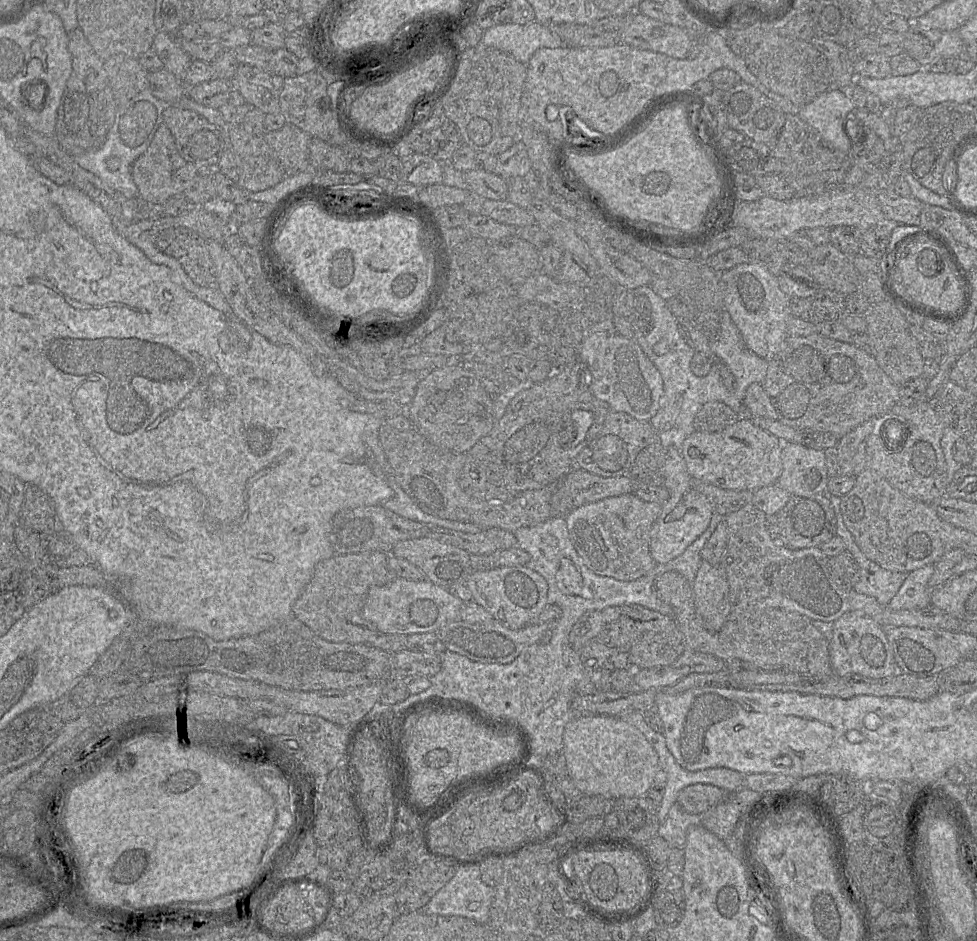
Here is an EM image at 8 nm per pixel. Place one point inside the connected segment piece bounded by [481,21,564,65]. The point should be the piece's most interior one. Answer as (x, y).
(521, 41)

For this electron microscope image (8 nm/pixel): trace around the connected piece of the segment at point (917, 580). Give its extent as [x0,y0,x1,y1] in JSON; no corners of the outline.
[888,564,934,610]

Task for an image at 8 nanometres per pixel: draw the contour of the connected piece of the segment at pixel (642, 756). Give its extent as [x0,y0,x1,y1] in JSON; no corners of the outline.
[562,715,660,798]

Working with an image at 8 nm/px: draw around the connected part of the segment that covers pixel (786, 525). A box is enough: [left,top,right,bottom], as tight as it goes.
[767,494,837,550]

